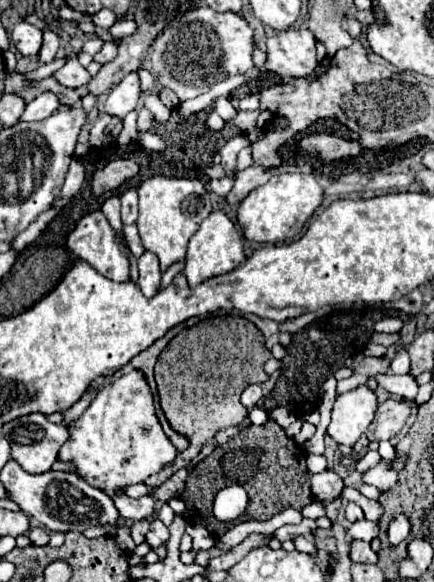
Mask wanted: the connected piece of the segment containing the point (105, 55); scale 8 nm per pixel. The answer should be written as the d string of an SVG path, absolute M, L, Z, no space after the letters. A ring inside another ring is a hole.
M106 42L106 44L102 46L102 50L94 56L94 62L98 62L98 64L108 64L108 62L112 62L114 58L116 58L116 46L110 44L110 42Z

